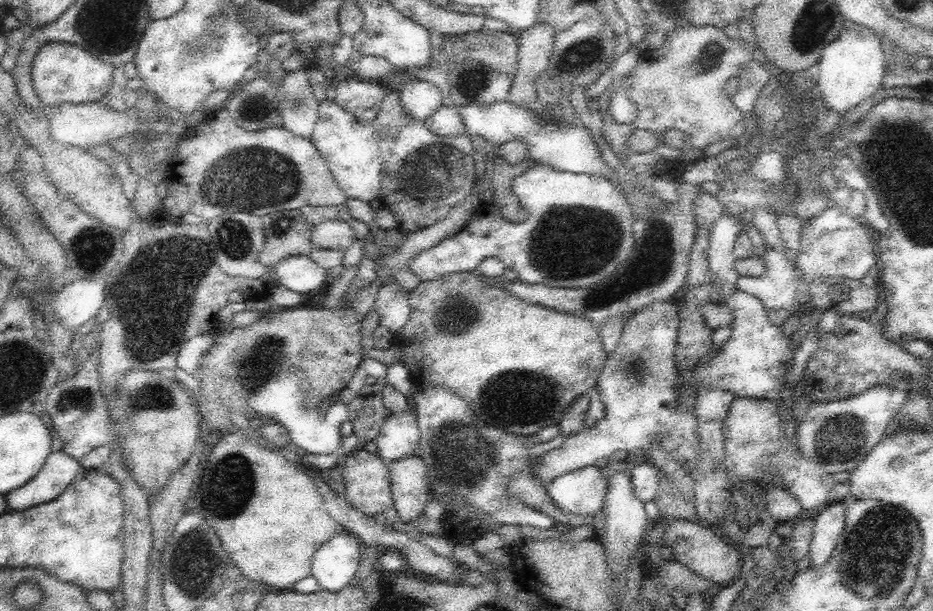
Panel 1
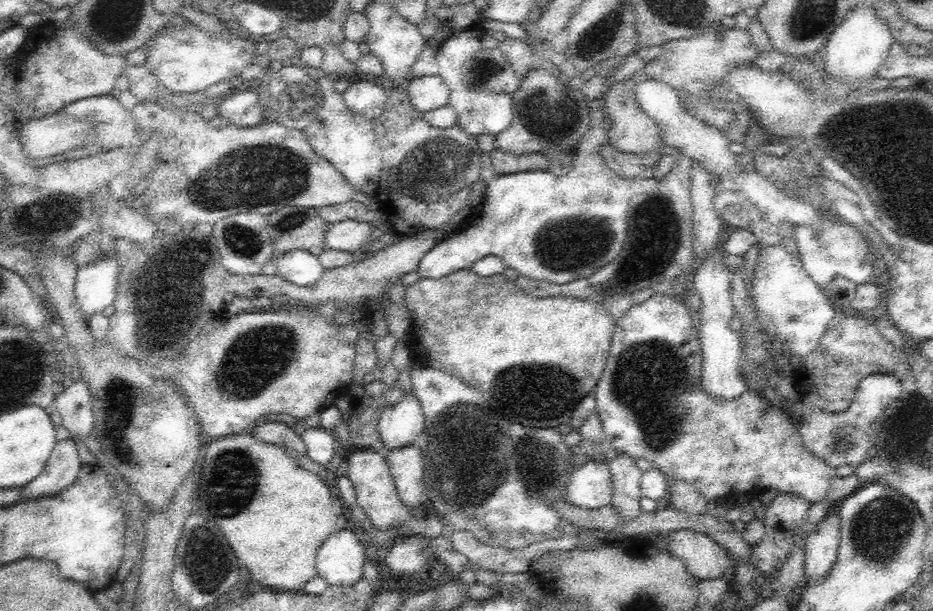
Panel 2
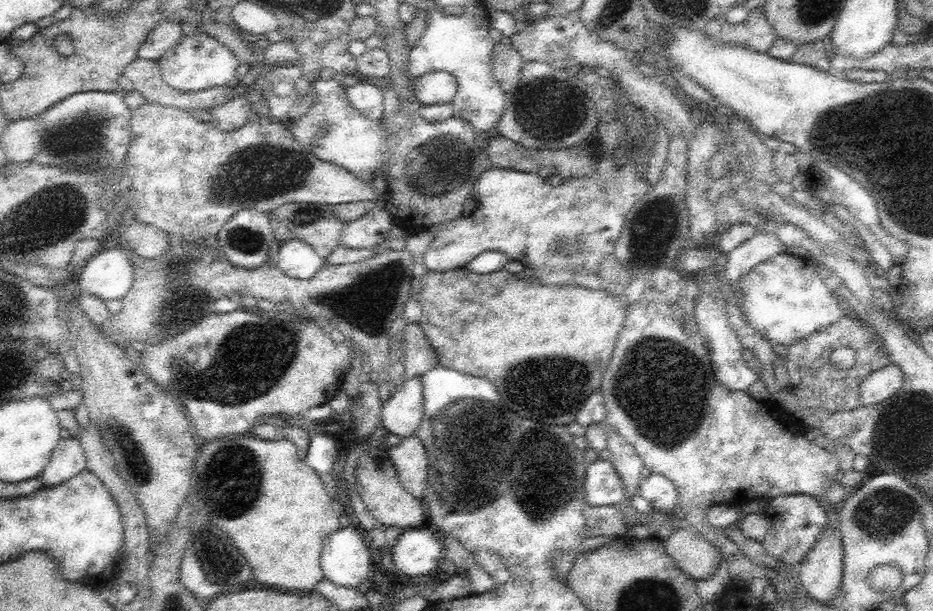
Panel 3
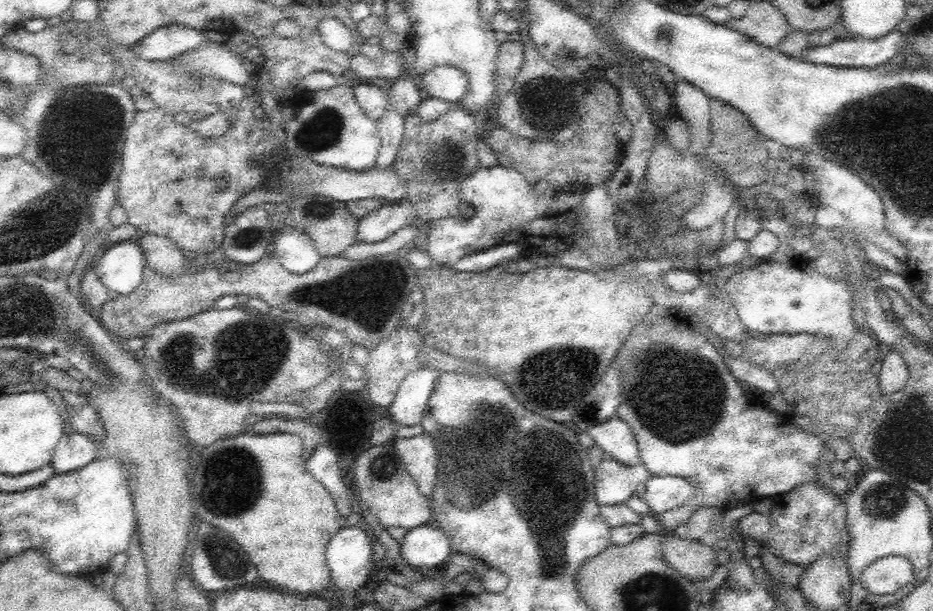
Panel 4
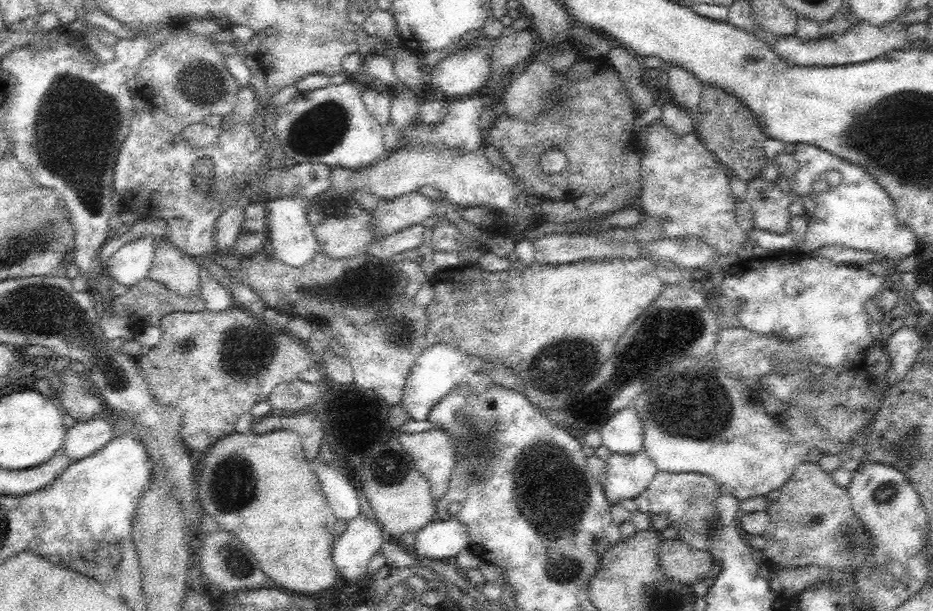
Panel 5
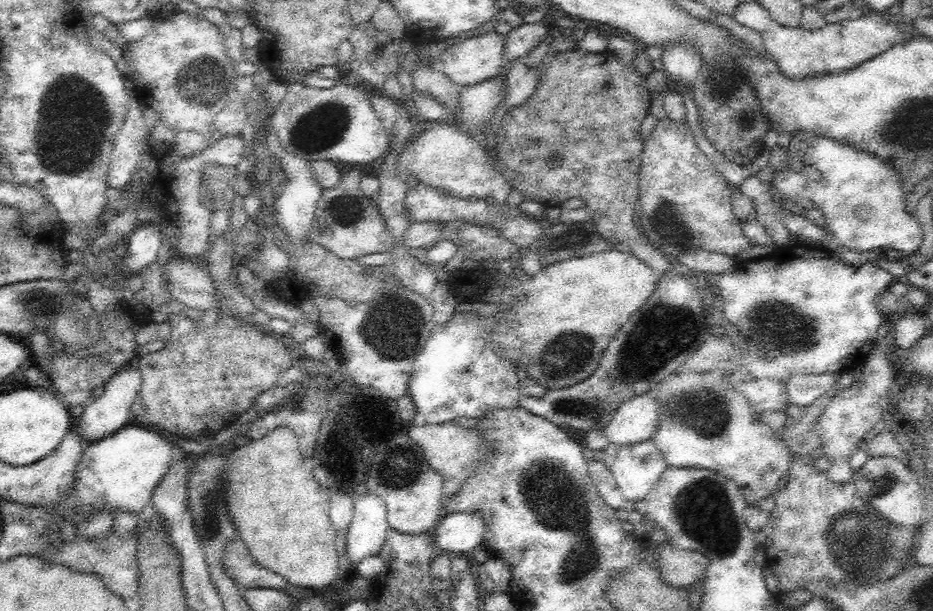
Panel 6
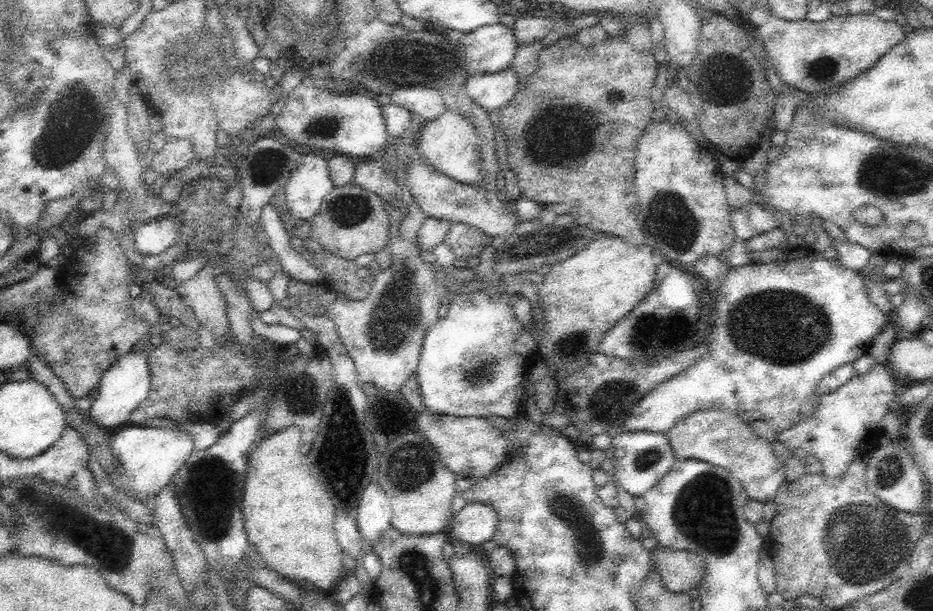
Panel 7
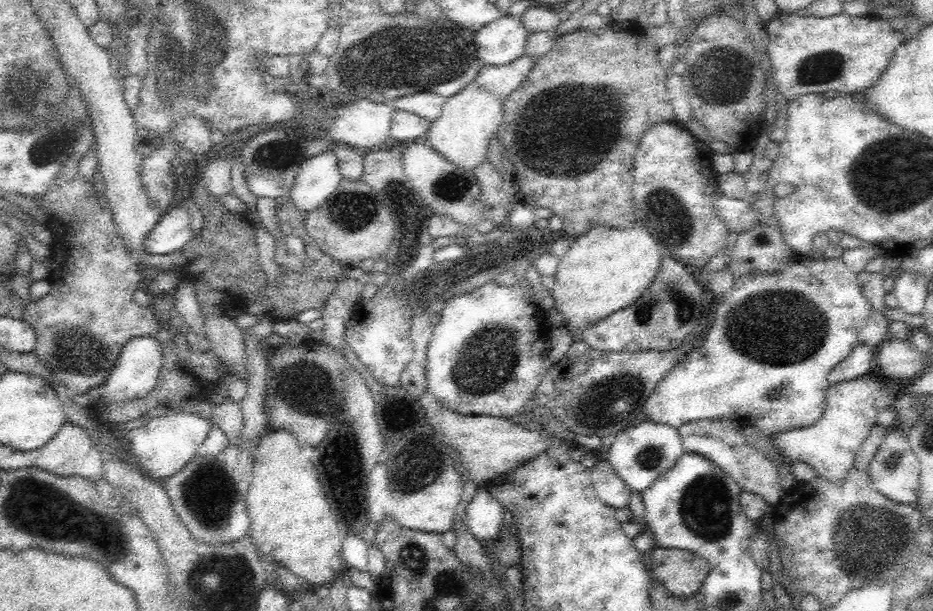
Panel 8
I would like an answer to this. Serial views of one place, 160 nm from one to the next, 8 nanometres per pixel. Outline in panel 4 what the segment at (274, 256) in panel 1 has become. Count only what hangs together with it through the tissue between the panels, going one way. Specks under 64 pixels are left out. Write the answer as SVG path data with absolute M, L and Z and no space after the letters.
M312 194L296 197L280 204L266 203L262 207L268 213L271 227L275 233L282 230L284 226L291 226L312 238L321 257L337 257L344 254L349 246L357 242L359 217L352 214L346 206L346 202Z

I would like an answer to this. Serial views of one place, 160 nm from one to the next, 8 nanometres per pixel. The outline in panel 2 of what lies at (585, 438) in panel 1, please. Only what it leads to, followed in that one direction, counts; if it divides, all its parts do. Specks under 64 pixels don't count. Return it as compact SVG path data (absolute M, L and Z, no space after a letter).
M658 292L630 306L615 324L606 368L592 392L596 396L603 437L597 443L582 439L571 448L574 467L588 460L602 459L602 452L612 446L636 460L645 458L652 462L653 469L660 470L668 482L680 481L696 487L708 502L730 496L751 497L770 488L778 493L797 494L811 503L826 499L836 469L804 446L799 426L790 415L752 389L731 400L710 397L701 387L702 364L692 310L682 300Z

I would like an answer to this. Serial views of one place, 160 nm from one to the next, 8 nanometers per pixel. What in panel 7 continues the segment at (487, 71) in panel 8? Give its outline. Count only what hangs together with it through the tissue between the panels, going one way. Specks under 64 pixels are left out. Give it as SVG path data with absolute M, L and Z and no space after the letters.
M511 66L492 74L470 73L465 80L468 94L487 111L500 110L518 92L521 82Z

